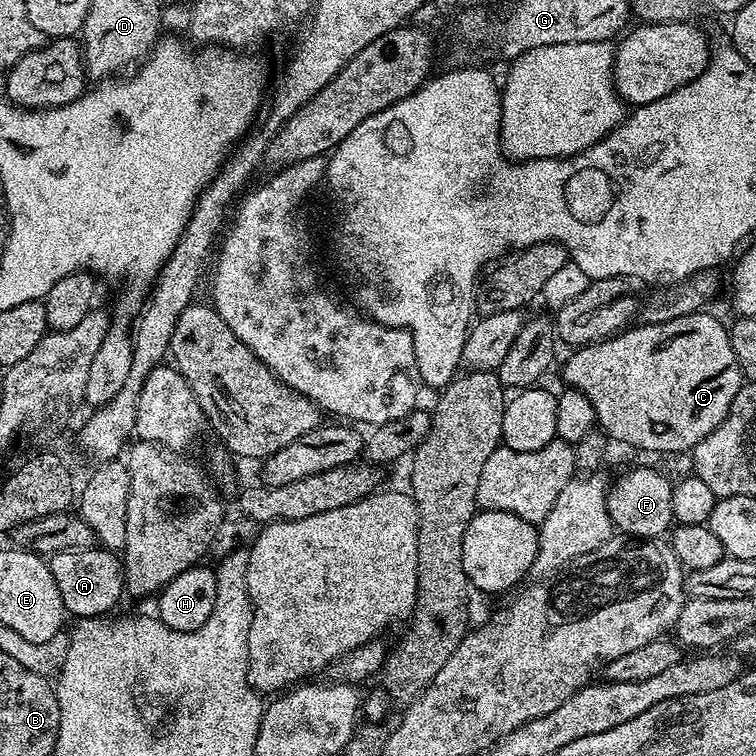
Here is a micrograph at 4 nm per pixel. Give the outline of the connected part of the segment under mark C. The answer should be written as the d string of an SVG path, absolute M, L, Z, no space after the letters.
M701 310L699 312L691 312L682 318L674 318L670 322L662 322L661 324L640 324L639 326L629 327L627 330L621 330L614 336L608 337L607 340L600 340L596 344L585 344L577 347L576 352L564 364L564 384L569 388L577 388L579 392L584 392L586 398L590 398L590 402L594 406L594 414L596 415L596 423L613 441L616 440L620 444L629 444L632 448L641 448L644 452L684 452L687 453L695 444L702 442L702 438L706 438L706 434L710 434L722 422L722 418L726 418L726 414L730 410L730 406L734 402L734 398L738 394L738 390L746 383L746 377L740 364L736 360L734 354L734 346L732 345L731 331L716 316L711 316L711 311Z

